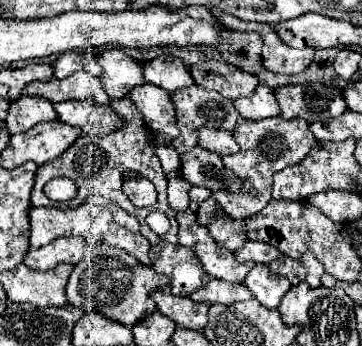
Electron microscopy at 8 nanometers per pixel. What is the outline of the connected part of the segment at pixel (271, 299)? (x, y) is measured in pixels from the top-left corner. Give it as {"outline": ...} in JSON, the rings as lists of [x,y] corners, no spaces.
{"outline":[[[255,264],[243,282],[253,296],[269,308],[279,308],[285,292],[289,292],[291,284],[283,276],[275,276],[265,264]]]}

